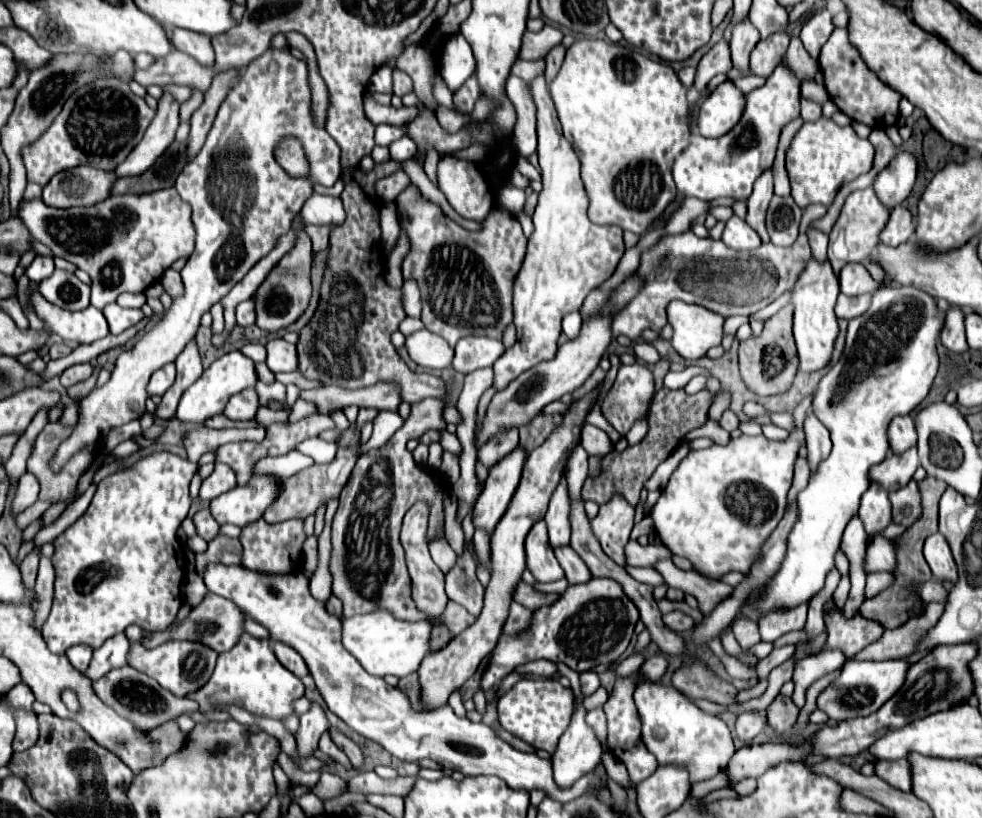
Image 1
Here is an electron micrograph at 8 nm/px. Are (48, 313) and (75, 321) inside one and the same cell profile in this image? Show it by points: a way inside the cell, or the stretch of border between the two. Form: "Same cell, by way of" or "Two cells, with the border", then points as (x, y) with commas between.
Same cell, by way of (62, 323)

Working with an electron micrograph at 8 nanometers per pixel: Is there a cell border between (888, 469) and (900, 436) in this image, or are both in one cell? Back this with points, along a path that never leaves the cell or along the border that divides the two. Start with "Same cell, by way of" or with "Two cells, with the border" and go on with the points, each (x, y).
Two cells, with the border (890, 453), (901, 455), (904, 454), (908, 449), (917, 447)

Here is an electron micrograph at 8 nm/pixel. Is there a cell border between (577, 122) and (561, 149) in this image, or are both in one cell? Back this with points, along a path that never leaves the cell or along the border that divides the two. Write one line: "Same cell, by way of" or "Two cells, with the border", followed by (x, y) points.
Two cells, with the border (548, 85), (553, 104), (557, 109), (563, 136), (573, 145), (579, 157), (581, 180), (590, 200), (588, 217), (591, 219), (591, 222), (594, 222)

